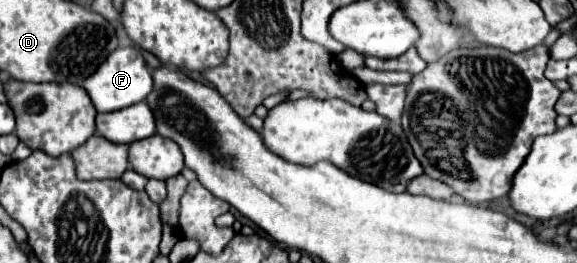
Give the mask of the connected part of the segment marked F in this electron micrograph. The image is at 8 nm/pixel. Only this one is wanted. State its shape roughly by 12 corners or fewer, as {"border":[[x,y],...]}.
{"border":[[115,49],[83,81],[97,113],[143,101],[153,89],[141,51]]}

